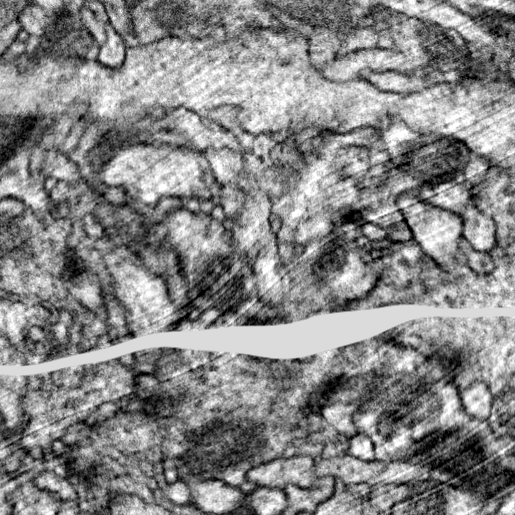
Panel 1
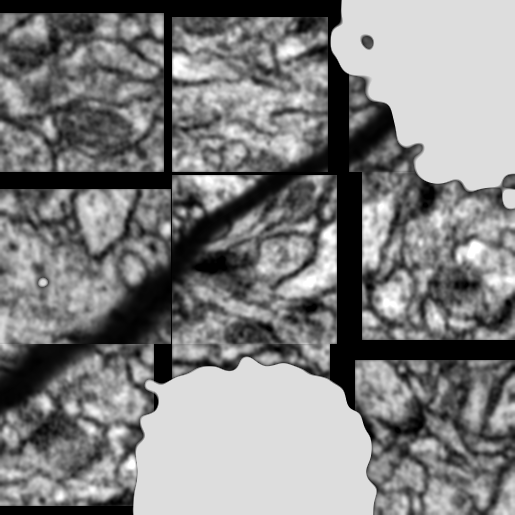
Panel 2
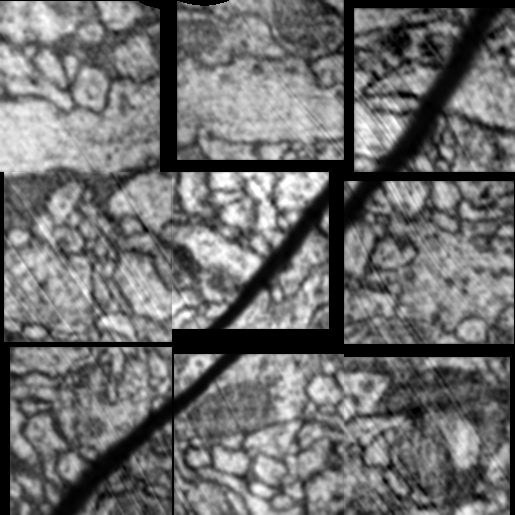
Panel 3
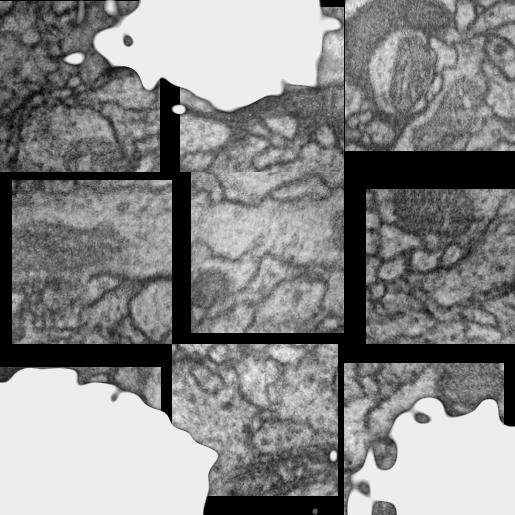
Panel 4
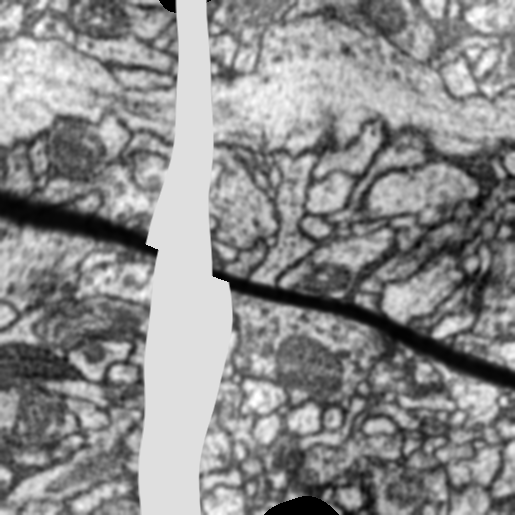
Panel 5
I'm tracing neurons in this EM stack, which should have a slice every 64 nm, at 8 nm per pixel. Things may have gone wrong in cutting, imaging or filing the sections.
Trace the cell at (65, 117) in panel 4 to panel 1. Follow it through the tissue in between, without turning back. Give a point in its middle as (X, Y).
(51, 413)

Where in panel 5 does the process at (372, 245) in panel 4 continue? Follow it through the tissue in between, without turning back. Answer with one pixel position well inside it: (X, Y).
(138, 397)

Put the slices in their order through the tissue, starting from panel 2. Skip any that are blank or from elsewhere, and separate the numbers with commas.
2, 1, 5, 3, 4

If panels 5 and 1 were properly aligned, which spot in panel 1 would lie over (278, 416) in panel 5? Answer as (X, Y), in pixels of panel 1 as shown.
(256, 493)

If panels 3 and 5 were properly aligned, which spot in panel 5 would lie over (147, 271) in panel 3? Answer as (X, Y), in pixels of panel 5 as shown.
(430, 266)

